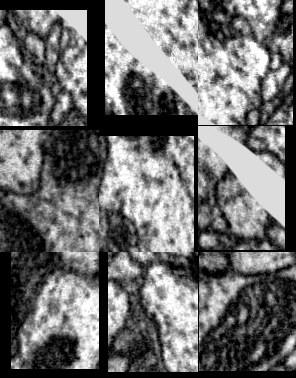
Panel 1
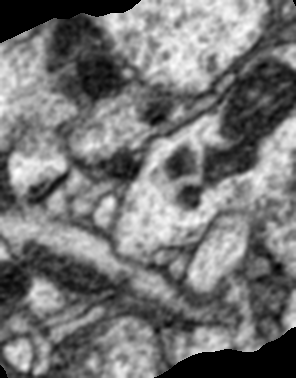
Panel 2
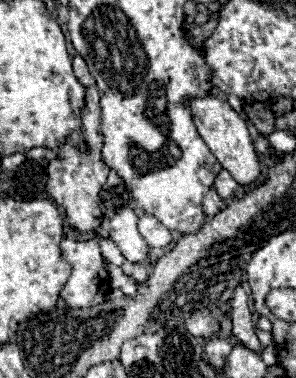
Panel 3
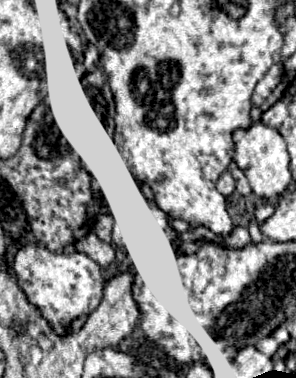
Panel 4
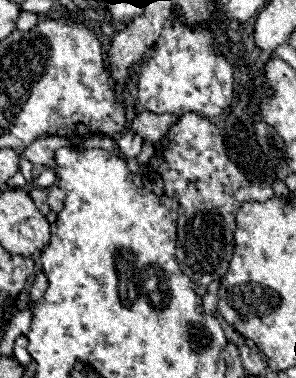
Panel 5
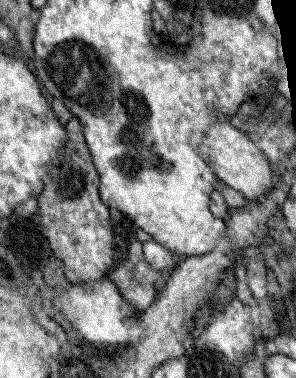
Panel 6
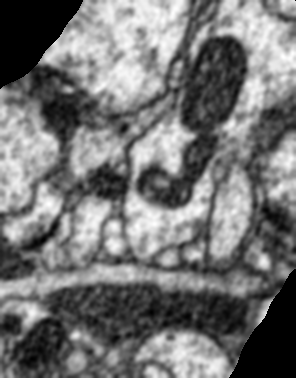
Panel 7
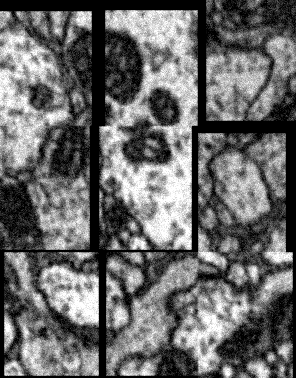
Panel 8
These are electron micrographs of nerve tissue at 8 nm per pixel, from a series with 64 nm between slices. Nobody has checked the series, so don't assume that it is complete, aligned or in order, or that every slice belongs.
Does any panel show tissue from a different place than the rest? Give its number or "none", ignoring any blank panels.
none

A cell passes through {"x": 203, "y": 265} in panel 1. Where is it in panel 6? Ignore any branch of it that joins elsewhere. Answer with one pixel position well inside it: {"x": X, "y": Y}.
{"x": 255, "y": 270}

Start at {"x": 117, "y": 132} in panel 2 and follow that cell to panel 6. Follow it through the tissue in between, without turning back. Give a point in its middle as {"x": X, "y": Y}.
{"x": 69, "y": 201}

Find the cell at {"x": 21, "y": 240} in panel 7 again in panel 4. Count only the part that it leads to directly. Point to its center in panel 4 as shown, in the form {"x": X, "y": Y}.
{"x": 63, "y": 287}

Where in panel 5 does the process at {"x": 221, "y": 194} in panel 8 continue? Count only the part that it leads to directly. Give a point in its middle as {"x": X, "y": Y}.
{"x": 20, "y": 229}

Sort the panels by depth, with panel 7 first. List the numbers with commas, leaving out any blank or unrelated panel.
7, 3, 2, 6, 8, 4, 5, 1

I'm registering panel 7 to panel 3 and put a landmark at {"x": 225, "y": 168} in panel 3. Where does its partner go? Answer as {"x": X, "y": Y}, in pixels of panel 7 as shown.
{"x": 207, "y": 243}

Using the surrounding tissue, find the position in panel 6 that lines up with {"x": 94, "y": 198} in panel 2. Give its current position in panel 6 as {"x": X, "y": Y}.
{"x": 144, "y": 262}

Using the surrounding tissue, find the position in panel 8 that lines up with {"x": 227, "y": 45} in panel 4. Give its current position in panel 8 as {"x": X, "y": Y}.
{"x": 222, "y": 68}

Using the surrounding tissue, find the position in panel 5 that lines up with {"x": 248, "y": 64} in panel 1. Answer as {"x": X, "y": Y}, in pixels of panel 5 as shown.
{"x": 46, "y": 343}

